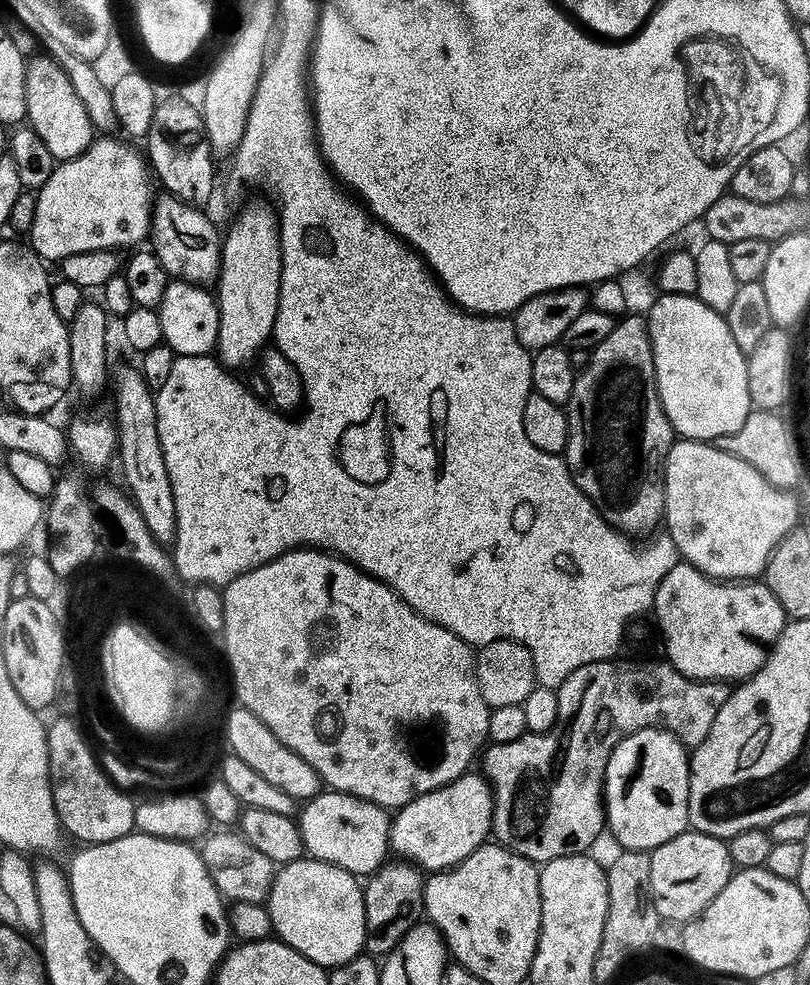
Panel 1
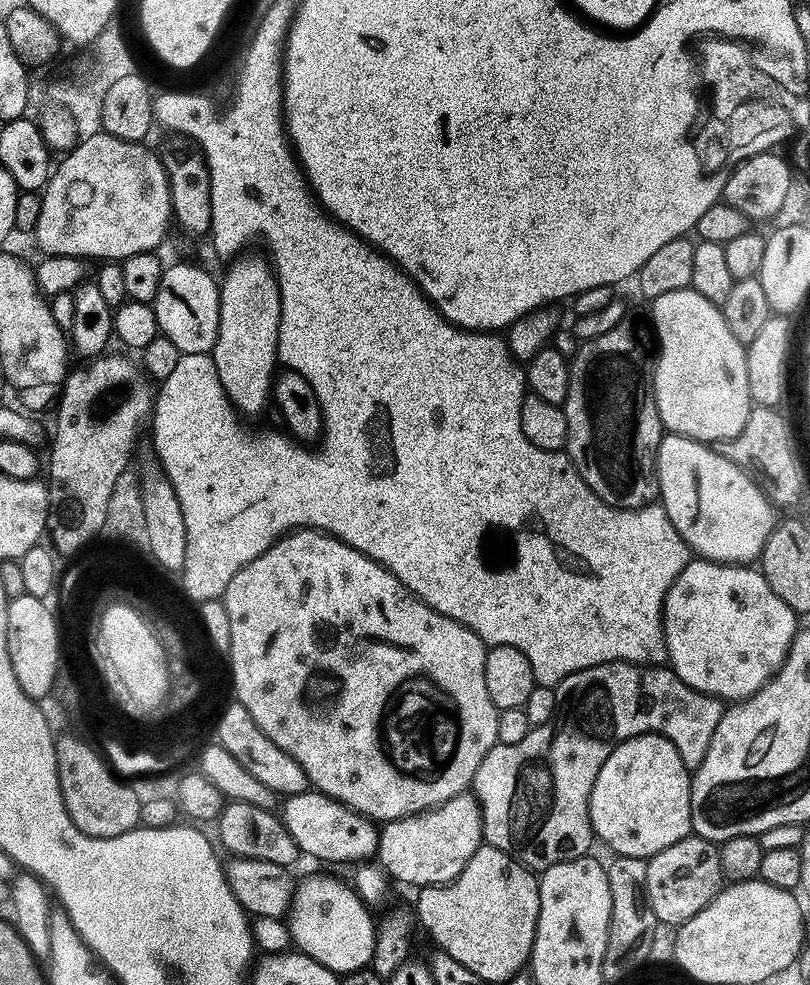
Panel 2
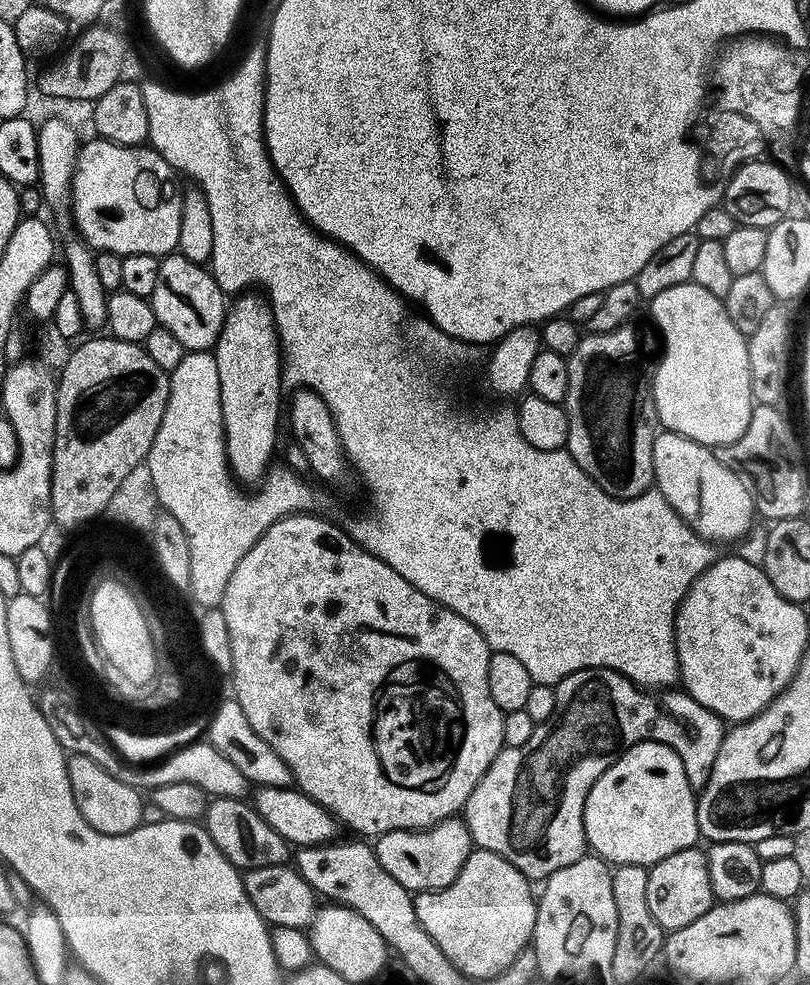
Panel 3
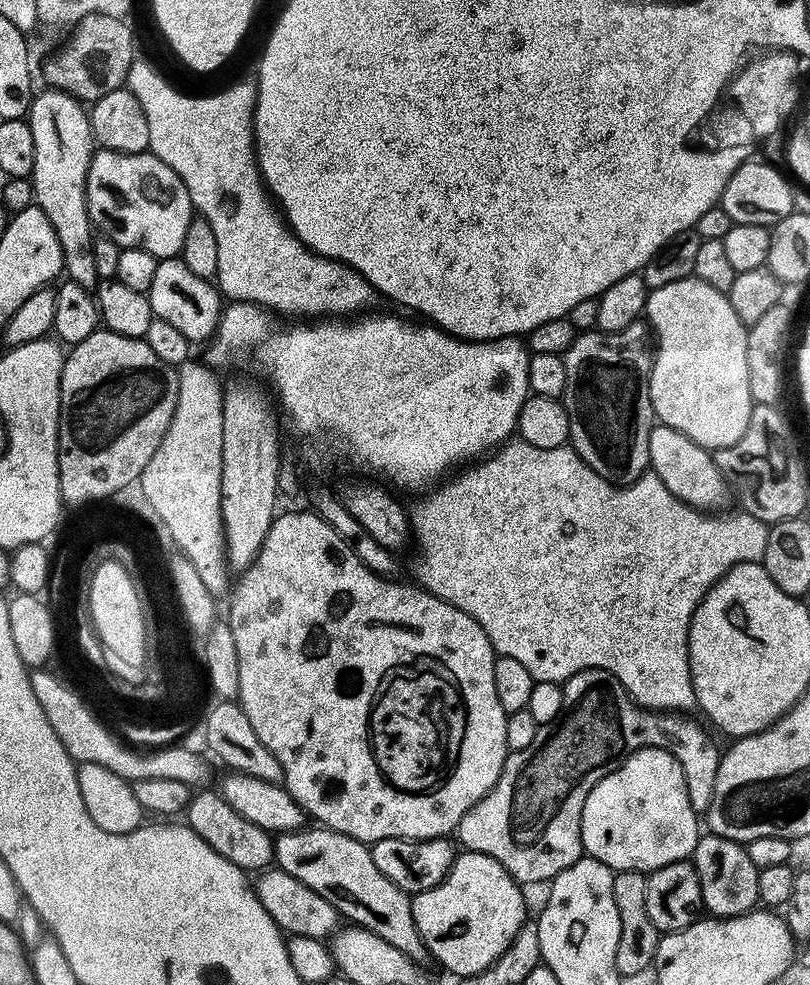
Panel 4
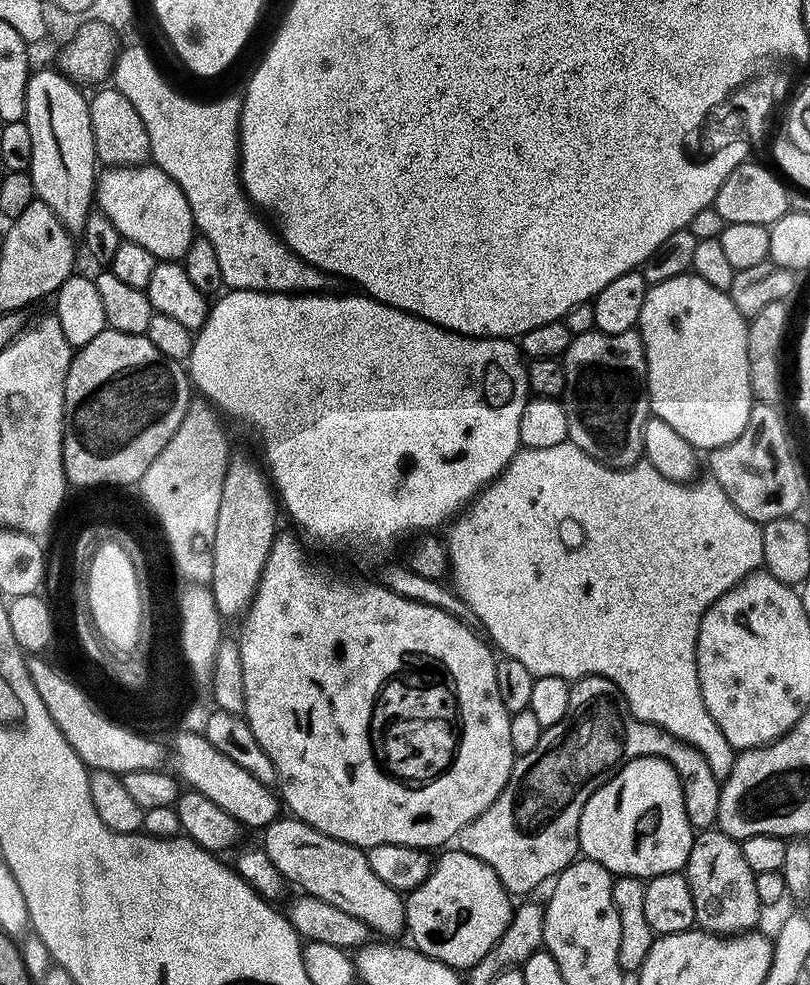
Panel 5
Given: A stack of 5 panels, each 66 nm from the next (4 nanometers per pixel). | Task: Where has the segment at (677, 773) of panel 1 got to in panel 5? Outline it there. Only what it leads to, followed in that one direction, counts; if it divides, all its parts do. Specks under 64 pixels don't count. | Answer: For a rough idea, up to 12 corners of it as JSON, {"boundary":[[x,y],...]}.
{"boundary":[[670,762],[590,794],[580,852],[616,876],[681,871],[693,835]]}

